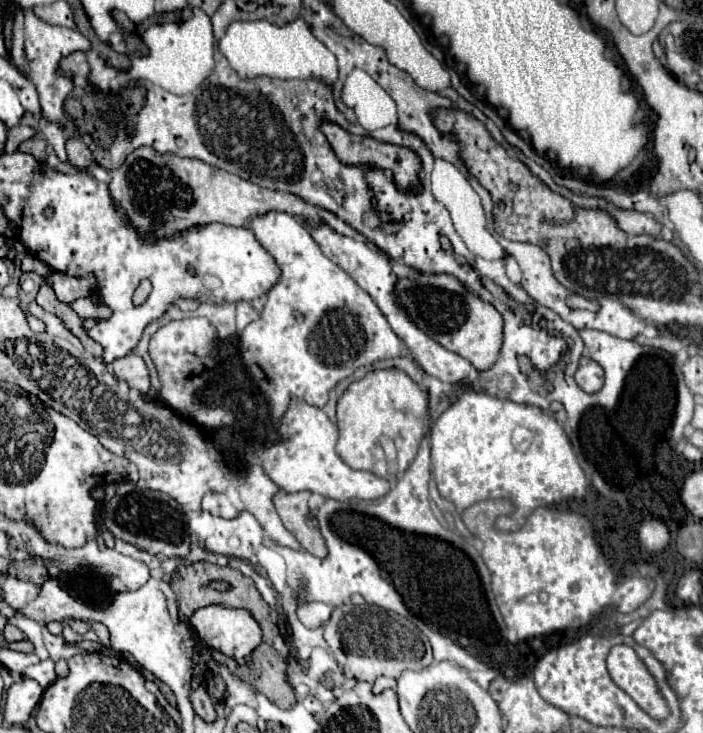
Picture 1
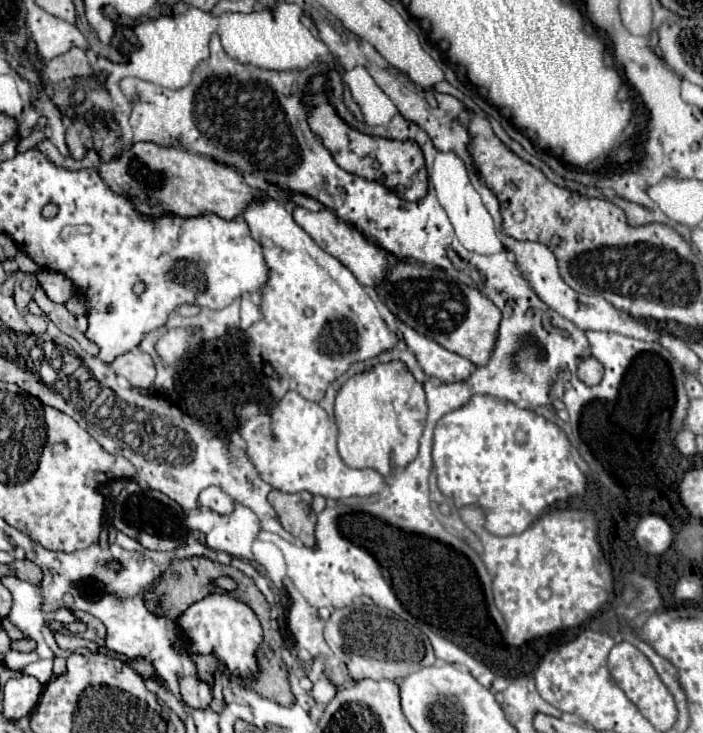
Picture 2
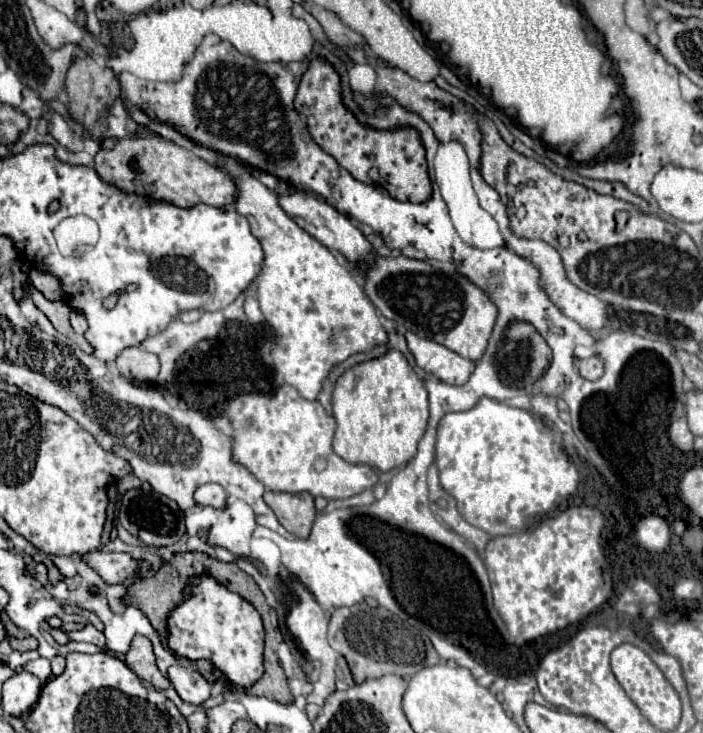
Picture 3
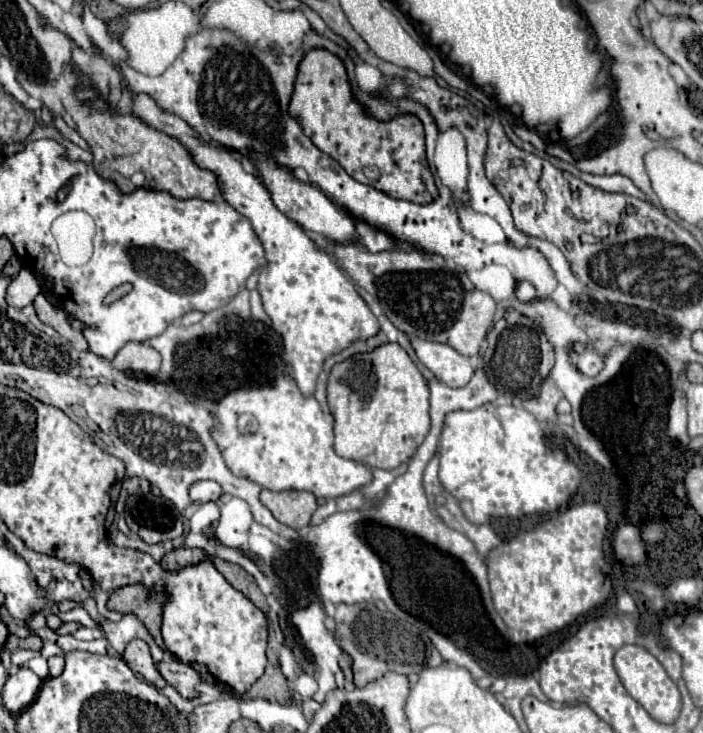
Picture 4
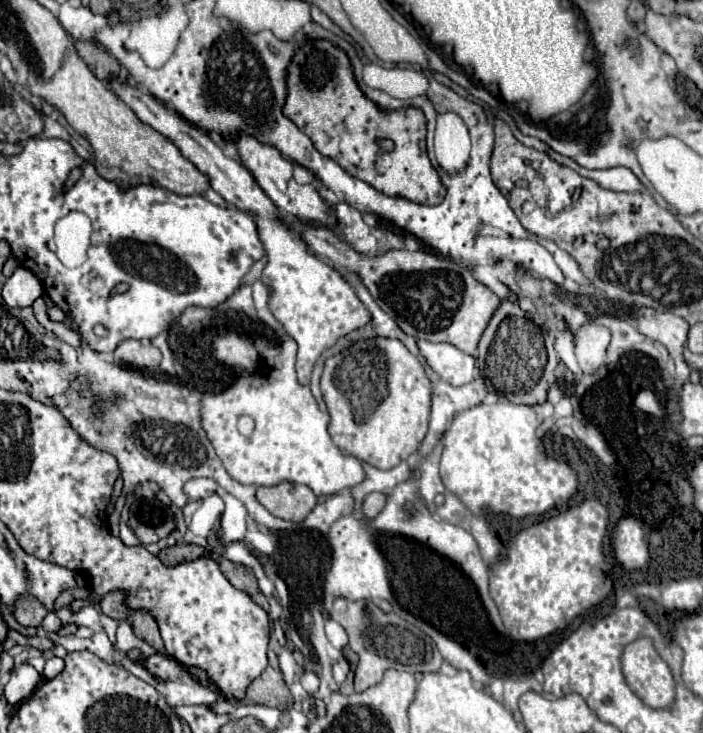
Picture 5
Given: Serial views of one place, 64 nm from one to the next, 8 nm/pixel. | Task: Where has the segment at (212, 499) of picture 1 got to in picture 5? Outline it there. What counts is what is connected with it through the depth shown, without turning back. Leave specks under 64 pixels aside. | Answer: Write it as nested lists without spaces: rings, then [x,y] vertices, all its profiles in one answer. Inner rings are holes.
[[[196,478],[196,480],[190,480],[186,486],[184,486],[184,494],[190,498],[190,500],[200,500],[200,498],[206,498],[210,494],[216,492],[216,482],[214,480],[208,480],[208,478]]]

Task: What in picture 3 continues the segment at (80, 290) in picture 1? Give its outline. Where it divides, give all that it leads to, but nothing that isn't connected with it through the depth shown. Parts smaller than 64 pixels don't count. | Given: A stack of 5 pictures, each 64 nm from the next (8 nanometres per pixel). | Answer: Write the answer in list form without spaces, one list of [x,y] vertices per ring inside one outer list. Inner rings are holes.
[[[30,270],[28,272],[32,284],[36,290],[40,290],[48,300],[62,300],[62,290],[60,290],[60,282],[56,276],[40,272],[40,270]]]

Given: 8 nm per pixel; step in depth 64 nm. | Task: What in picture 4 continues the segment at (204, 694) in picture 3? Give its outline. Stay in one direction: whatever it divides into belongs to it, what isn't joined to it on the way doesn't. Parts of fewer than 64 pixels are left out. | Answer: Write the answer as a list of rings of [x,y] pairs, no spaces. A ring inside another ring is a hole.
[[[162,660],[160,664],[156,664],[156,670],[162,674],[162,678],[172,684],[182,696],[186,698],[192,698],[196,696],[196,690],[194,690],[194,684],[200,682],[200,676],[194,672],[194,668],[190,664],[184,664],[180,660]]]

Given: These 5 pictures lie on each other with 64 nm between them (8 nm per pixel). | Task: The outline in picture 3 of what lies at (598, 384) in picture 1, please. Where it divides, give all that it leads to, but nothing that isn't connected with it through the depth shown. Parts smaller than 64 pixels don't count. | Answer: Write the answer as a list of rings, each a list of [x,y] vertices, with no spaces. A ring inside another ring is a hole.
[[[590,356],[590,358],[584,358],[584,360],[578,360],[578,368],[580,368],[580,374],[586,380],[596,380],[604,372],[604,364],[602,364],[602,360],[598,356]]]

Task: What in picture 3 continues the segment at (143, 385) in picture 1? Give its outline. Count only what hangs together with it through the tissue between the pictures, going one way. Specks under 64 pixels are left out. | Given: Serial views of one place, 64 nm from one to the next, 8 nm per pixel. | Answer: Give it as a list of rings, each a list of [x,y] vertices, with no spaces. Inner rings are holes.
[[[130,346],[120,352],[114,364],[120,374],[130,376],[136,382],[154,382],[160,370],[158,356],[140,346]]]

